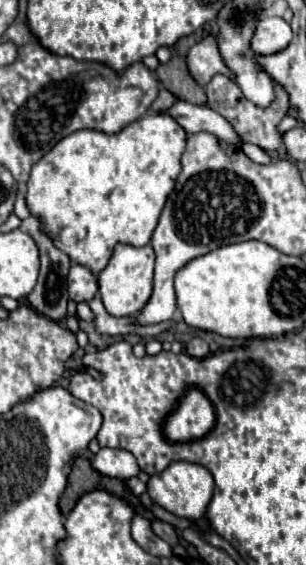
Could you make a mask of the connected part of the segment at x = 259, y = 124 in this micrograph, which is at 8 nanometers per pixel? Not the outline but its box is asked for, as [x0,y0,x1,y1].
[206,75,290,151]

